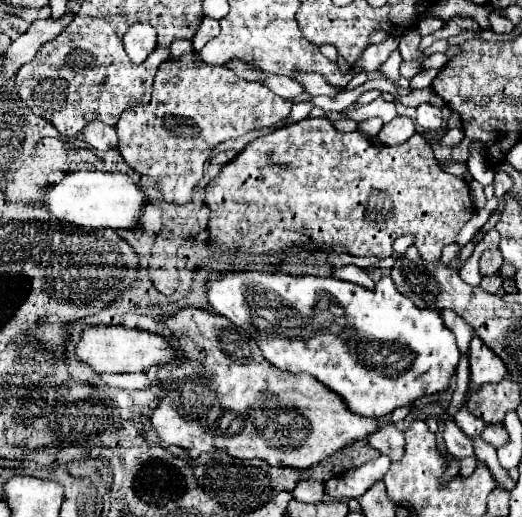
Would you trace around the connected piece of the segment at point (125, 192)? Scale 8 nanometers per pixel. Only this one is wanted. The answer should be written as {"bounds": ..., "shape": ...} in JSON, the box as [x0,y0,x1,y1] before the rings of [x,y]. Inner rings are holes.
{"bounds":[42,171,144,229],"shape":[[[76,171],[66,173],[62,181],[48,185],[42,195],[44,207],[58,217],[84,229],[134,229],[138,227],[138,213],[144,207],[144,195],[122,173],[104,173],[104,171]]]}

